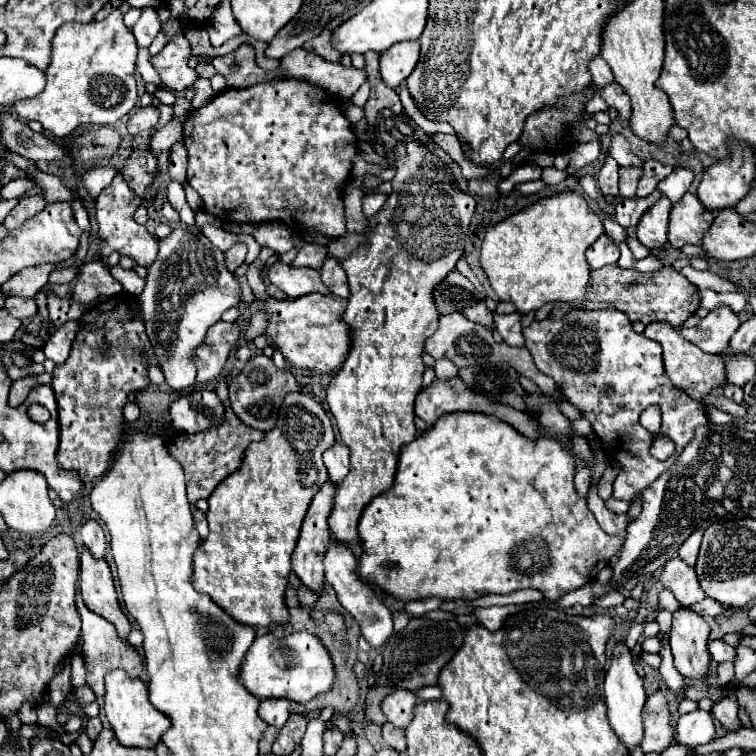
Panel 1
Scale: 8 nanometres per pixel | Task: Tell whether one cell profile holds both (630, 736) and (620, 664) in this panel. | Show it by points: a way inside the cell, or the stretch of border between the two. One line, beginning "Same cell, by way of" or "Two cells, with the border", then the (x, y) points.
Same cell, by way of (628, 704)

